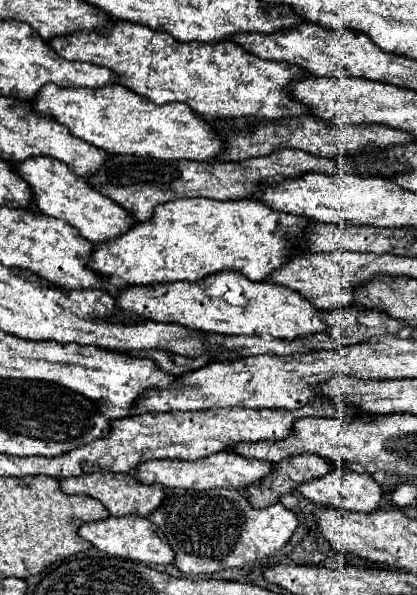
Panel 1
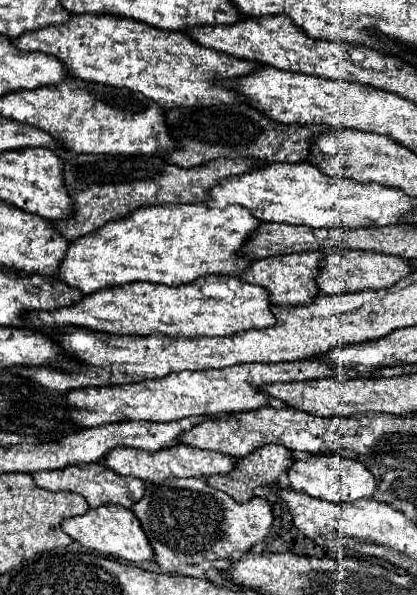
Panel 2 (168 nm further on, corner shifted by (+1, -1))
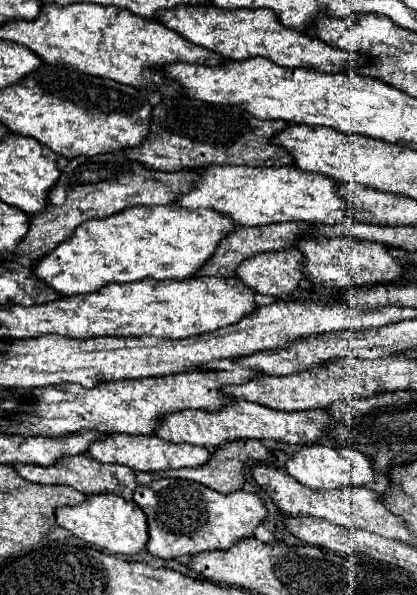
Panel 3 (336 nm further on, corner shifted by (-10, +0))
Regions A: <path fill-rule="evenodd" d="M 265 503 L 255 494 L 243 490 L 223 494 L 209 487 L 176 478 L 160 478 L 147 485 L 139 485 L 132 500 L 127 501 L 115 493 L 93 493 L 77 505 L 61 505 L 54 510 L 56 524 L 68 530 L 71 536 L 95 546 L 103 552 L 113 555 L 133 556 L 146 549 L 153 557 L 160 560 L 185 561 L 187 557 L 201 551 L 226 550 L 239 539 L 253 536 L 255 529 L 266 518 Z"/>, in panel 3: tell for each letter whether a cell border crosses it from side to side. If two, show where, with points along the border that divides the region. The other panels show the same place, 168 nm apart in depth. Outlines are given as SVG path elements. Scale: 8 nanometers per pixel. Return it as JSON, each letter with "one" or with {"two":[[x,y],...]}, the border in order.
{"A":{"two":[[133,499],[133,502],[144,513],[146,518],[147,540],[145,548]]}}

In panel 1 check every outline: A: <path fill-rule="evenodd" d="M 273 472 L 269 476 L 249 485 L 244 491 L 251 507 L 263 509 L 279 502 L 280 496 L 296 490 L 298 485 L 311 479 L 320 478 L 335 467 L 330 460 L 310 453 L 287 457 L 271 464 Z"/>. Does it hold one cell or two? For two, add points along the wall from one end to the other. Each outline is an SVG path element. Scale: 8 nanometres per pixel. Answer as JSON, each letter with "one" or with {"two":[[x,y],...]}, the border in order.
{"A":"one"}

